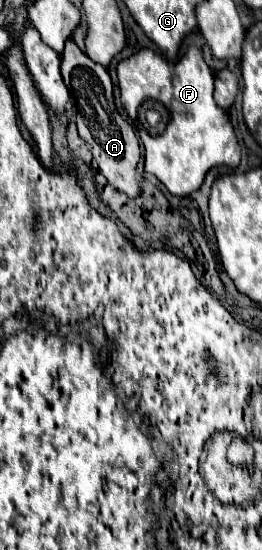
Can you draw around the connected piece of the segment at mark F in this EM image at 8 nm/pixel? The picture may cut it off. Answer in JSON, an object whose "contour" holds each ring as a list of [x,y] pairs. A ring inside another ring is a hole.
{"contour":[[[190,47],[186,55],[178,63],[166,63],[158,53],[150,49],[140,49],[130,59],[122,61],[118,65],[118,81],[120,81],[120,93],[122,103],[128,111],[128,119],[138,131],[142,145],[144,145],[144,157],[146,157],[146,173],[152,173],[160,179],[160,183],[172,193],[172,195],[190,195],[204,183],[206,173],[212,167],[226,165],[226,167],[238,167],[240,163],[240,145],[234,133],[234,127],[228,119],[228,115],[216,105],[212,93],[214,93],[214,73],[204,63],[202,53],[196,47]]]}

